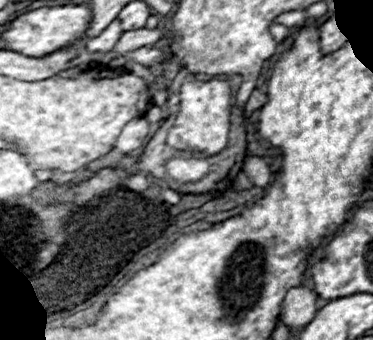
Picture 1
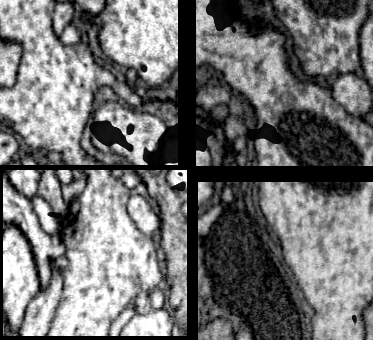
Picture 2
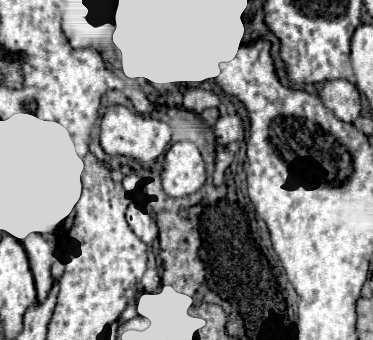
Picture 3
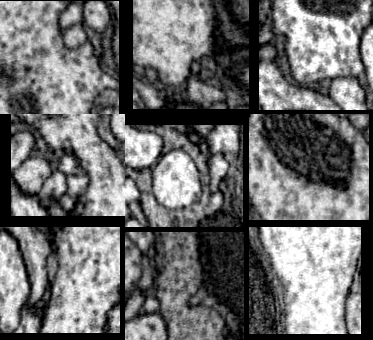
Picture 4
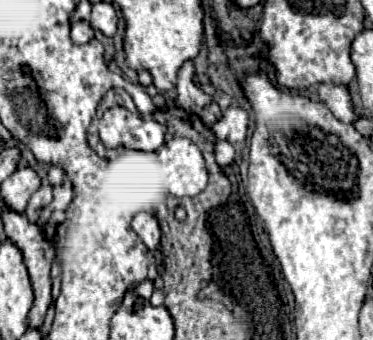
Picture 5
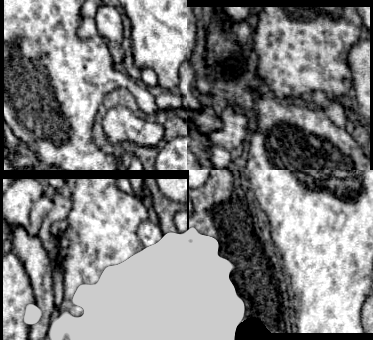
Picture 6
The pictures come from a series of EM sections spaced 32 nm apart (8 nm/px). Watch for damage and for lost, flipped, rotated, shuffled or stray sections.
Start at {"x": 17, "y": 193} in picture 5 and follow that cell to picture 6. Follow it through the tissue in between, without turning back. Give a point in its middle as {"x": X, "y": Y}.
{"x": 17, "y": 202}

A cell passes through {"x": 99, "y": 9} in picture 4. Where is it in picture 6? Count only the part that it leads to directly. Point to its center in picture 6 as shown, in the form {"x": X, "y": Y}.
{"x": 109, "y": 20}

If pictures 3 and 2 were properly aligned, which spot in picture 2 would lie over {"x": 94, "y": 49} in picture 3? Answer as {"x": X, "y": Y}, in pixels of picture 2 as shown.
{"x": 85, "y": 44}

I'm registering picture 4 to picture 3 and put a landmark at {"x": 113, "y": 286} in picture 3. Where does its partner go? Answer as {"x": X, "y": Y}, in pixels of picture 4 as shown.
{"x": 108, "y": 279}

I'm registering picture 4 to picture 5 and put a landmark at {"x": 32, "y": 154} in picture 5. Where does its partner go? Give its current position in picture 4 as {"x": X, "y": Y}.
{"x": 43, "y": 143}

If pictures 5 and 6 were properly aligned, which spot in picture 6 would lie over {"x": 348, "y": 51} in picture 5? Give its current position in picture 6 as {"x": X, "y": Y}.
{"x": 344, "y": 58}

